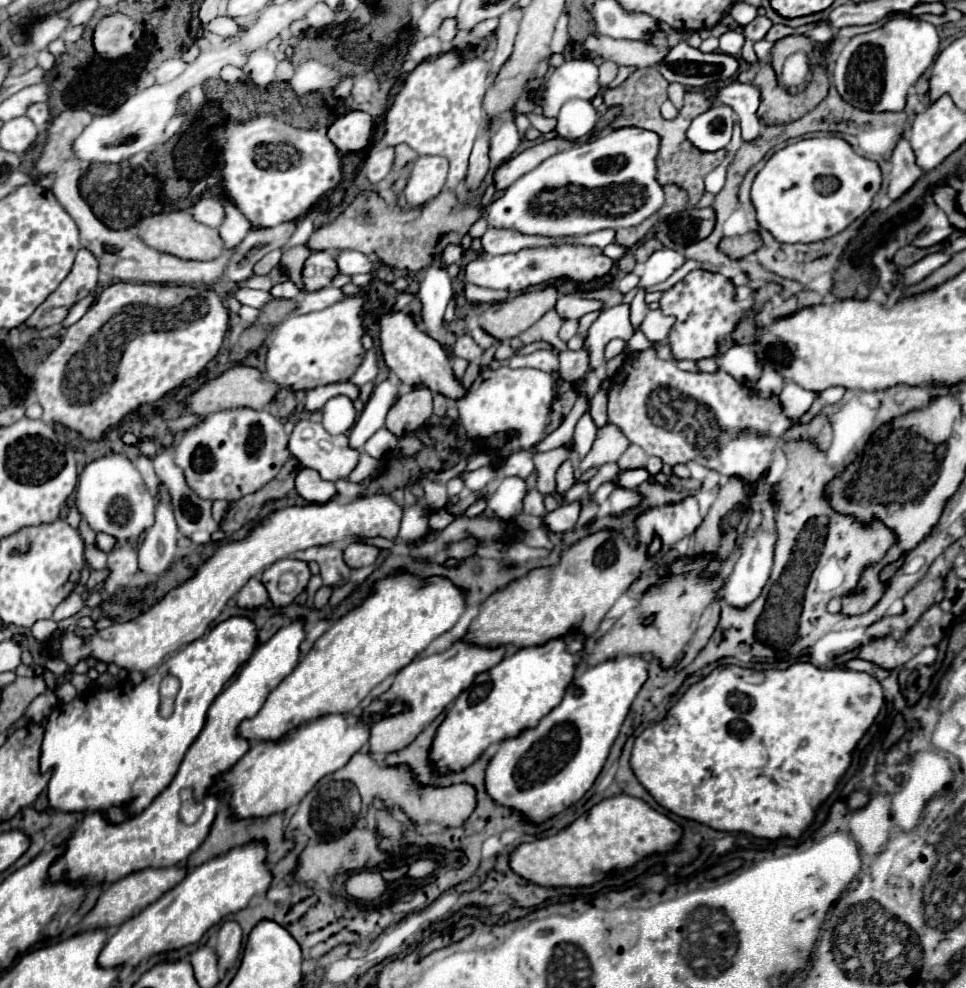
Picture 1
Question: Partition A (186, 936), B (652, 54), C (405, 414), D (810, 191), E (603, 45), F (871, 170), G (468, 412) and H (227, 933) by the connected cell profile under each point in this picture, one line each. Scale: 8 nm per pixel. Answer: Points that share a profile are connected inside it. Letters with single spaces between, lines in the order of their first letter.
A
B E
C
D F
G
H

